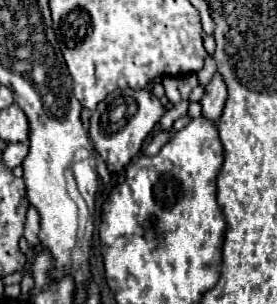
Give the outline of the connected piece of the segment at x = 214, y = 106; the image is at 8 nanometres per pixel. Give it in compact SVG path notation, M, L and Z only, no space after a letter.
M215 73L215 77L205 87L205 95L201 99L203 115L211 121L219 121L225 101L227 101L227 85L225 85L221 73Z

